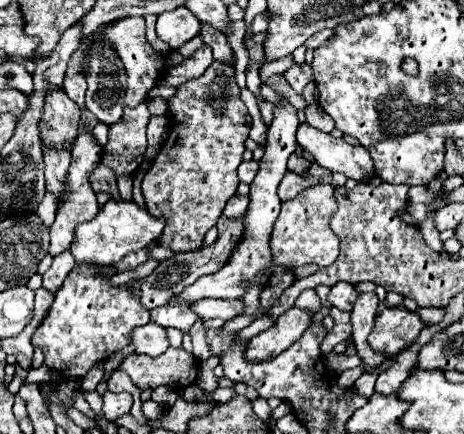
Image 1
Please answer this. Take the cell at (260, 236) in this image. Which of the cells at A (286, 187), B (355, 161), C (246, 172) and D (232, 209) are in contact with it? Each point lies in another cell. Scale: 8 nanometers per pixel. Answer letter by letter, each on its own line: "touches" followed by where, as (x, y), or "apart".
A: touches (278, 185)
B: touches (295, 134)
C: touches (255, 173)
D: touches (247, 206)

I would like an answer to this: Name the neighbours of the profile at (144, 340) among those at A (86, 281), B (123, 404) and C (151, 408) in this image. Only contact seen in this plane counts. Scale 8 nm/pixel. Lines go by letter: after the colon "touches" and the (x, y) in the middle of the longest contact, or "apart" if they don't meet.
A: touches (137, 327)
B: apart
C: apart

